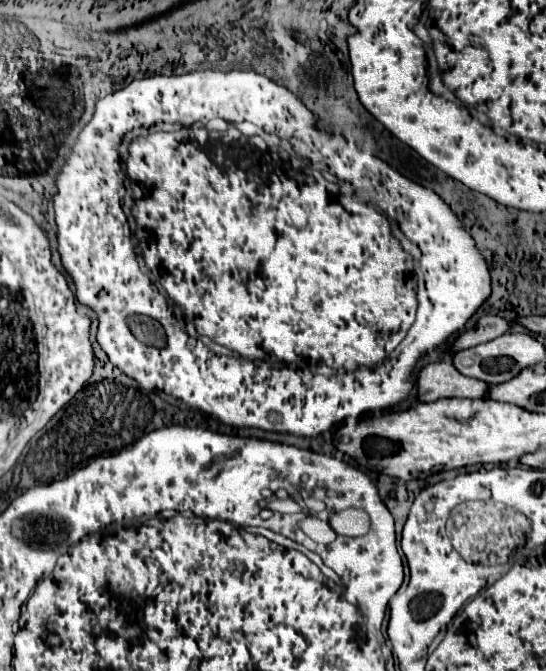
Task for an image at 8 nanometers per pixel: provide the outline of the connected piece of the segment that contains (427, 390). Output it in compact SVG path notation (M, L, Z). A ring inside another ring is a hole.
M430 362L416 378L418 400L436 402L440 398L482 398L488 384L462 376L452 362Z

